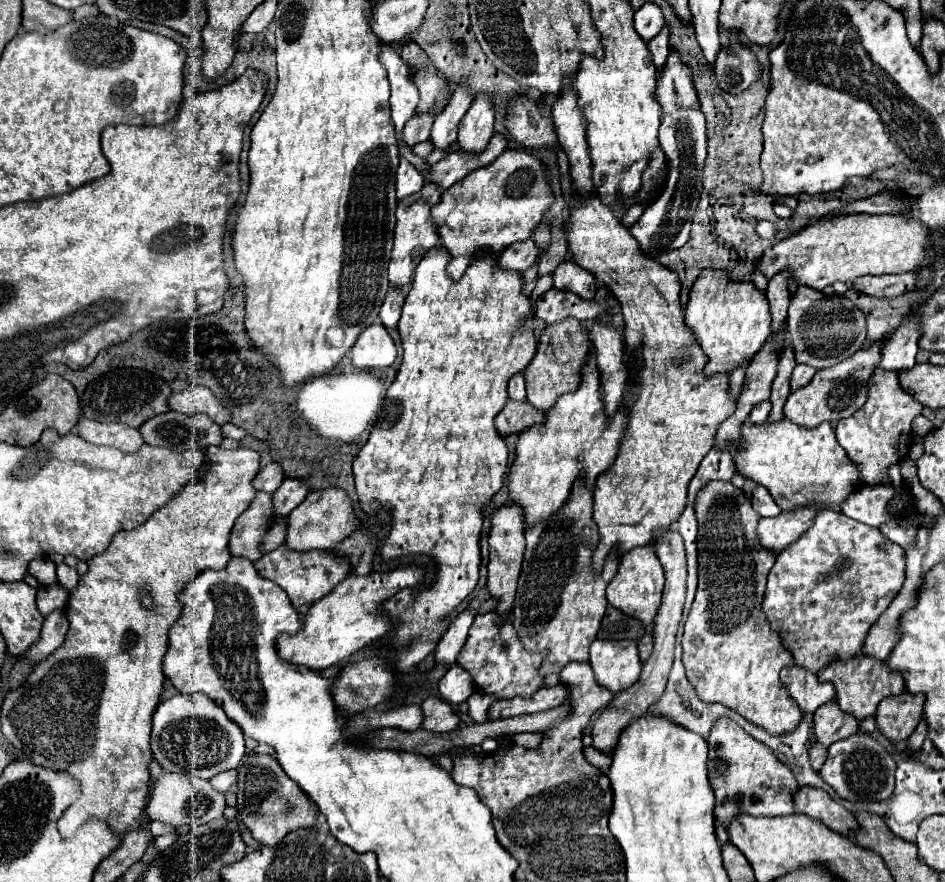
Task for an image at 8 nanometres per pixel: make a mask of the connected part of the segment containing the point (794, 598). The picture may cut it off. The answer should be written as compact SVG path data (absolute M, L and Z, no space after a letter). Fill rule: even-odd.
M820 510L808 532L802 534L788 550L786 556L798 564L782 564L782 556L776 556L776 564L768 574L768 586L764 596L764 614L774 632L780 634L784 646L792 652L796 666L802 666L814 674L832 664L834 660L848 660L860 654L862 642L870 626L890 606L904 584L906 556L904 548L890 542L874 526L856 522L836 510Z

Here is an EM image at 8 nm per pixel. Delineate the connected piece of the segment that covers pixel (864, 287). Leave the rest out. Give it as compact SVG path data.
M902 274L862 276L852 282L854 292L874 296L874 298L894 298L894 296L900 296L900 294L912 290L912 288L914 288L912 280L908 280L908 276L902 276Z

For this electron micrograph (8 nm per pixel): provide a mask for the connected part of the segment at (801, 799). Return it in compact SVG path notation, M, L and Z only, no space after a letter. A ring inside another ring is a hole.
M808 786L800 788L794 796L794 806L798 814L816 818L842 836L850 836L854 830L858 830L858 822L854 814L848 812L842 804L834 802L824 790L816 790Z

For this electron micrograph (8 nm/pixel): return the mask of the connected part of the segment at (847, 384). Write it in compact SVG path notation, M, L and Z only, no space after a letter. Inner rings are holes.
M876 342L872 344L872 348L858 350L854 356L850 356L844 362L838 362L832 368L818 370L810 384L798 388L796 392L788 396L786 406L784 406L786 420L804 428L814 428L820 422L838 422L842 418L852 416L866 402L868 380L880 362L880 346L882 342Z

